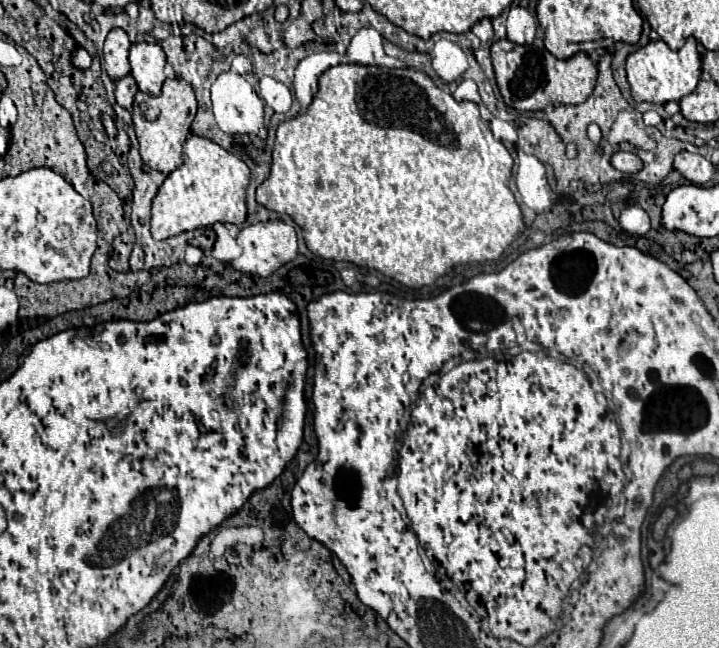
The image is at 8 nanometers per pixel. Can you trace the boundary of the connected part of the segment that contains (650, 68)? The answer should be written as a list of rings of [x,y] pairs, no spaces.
[[[690,36],[684,44],[684,50],[674,52],[666,46],[666,42],[656,40],[646,44],[644,48],[636,50],[634,54],[628,56],[626,60],[626,74],[628,74],[628,84],[632,98],[636,102],[652,102],[652,104],[666,104],[670,100],[680,100],[694,92],[700,80],[700,52],[698,52],[698,42]]]

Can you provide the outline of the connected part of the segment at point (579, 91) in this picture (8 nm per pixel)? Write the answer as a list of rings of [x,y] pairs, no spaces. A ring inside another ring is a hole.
[[[496,40],[490,52],[500,94],[504,102],[518,112],[544,110],[548,104],[576,106],[582,104],[594,90],[596,64],[584,52],[568,60],[558,60],[542,46],[518,46],[510,40]]]

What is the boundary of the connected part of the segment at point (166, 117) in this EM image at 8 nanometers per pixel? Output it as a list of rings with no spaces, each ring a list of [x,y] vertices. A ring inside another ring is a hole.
[[[168,78],[160,96],[148,96],[138,92],[134,98],[132,122],[140,142],[140,156],[150,168],[170,174],[184,164],[184,140],[190,136],[190,124],[196,116],[196,96],[188,82],[180,78]]]

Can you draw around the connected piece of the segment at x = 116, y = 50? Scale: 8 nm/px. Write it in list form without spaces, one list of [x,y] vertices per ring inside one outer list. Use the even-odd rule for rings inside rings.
[[[114,28],[108,32],[104,42],[104,68],[114,82],[130,74],[130,64],[128,64],[130,46],[132,42],[122,28]]]

